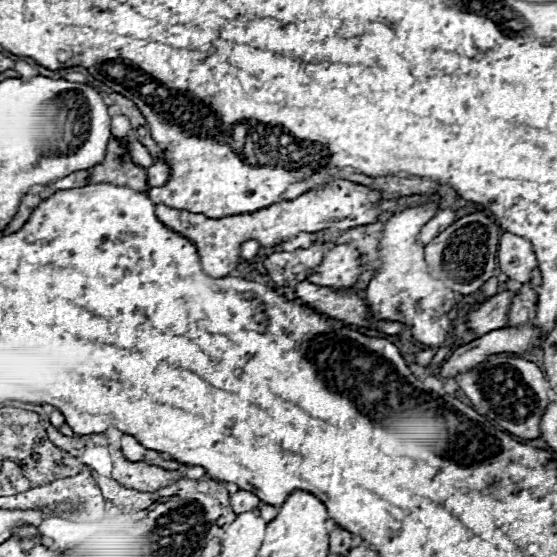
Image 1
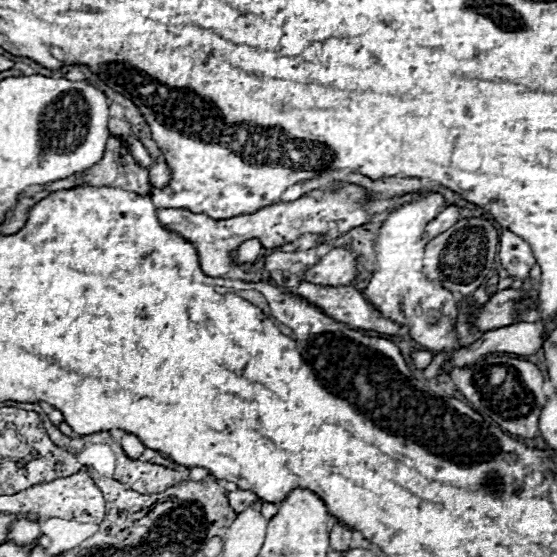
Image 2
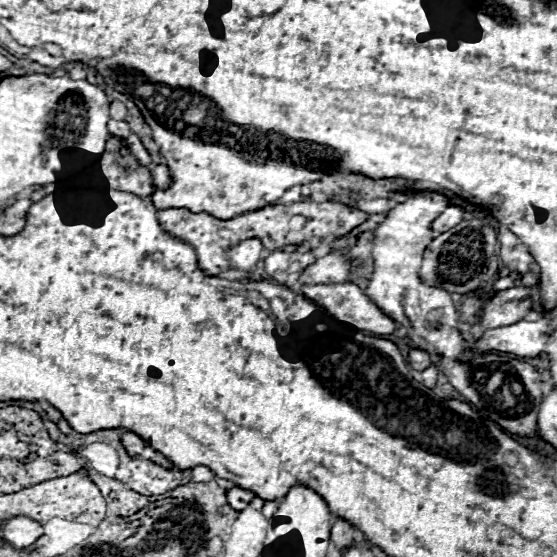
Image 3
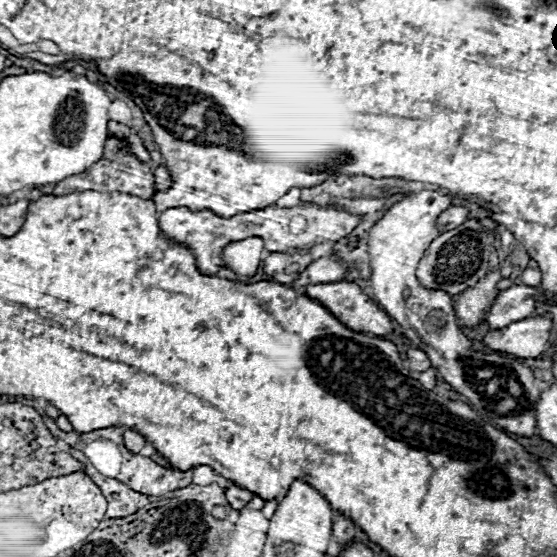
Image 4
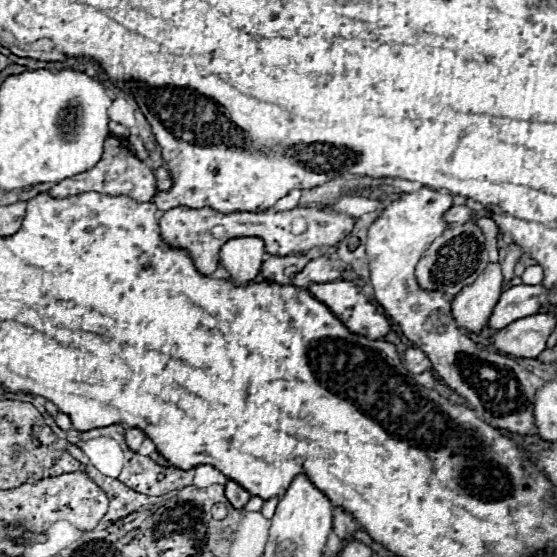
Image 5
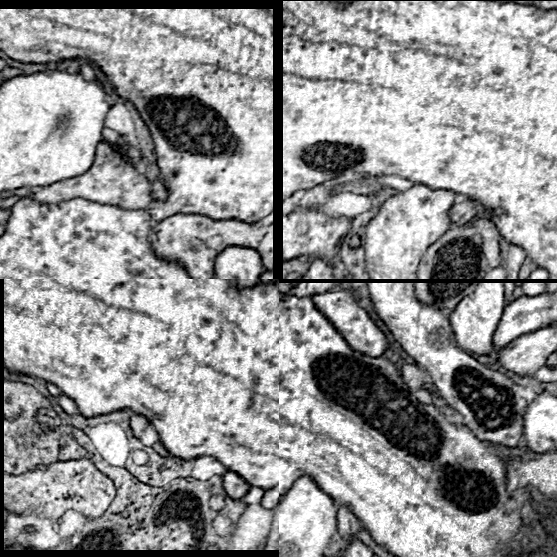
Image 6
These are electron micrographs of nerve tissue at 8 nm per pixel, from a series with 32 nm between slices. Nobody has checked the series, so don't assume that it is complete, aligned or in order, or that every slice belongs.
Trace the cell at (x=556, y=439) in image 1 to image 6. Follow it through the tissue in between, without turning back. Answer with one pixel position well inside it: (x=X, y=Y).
(x=548, y=425)

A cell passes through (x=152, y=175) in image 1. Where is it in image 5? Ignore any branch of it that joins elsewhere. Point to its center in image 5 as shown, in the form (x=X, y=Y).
(x=164, y=182)

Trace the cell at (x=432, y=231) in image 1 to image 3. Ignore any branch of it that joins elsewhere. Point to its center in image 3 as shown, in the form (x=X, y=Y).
(x=454, y=216)

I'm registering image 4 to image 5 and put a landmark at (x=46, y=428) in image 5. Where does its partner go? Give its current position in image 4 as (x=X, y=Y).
(x=46, y=428)

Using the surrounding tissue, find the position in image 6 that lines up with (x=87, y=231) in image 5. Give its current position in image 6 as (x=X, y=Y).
(x=74, y=235)

